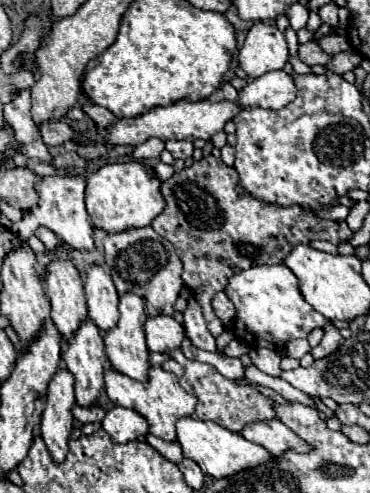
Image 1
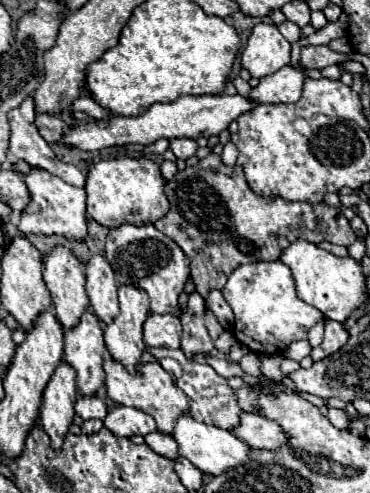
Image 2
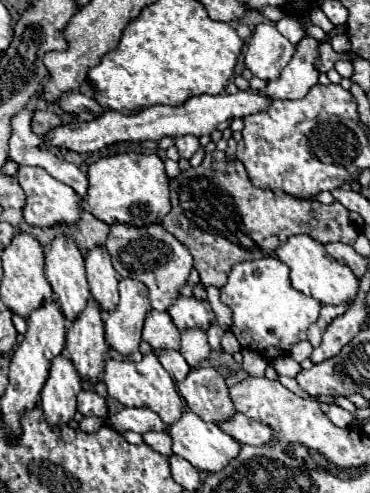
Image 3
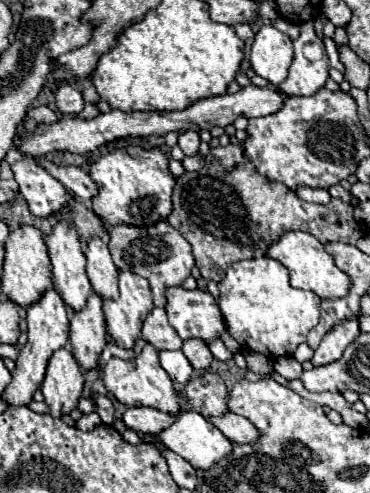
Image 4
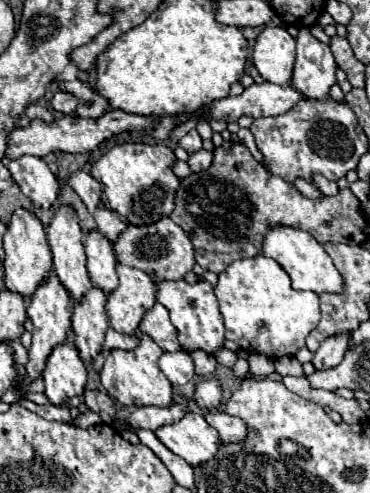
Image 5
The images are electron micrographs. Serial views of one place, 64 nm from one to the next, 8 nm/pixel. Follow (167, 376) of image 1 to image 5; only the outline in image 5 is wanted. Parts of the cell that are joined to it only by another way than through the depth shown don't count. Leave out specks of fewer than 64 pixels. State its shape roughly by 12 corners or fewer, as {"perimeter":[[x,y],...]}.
{"perimeter":[[148,334],[112,350],[100,372],[108,396],[126,406],[168,406],[172,384]]}

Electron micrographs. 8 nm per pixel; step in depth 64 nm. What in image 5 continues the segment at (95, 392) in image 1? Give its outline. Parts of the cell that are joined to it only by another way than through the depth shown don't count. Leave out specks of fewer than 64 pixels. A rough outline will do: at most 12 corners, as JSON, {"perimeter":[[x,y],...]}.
{"perimeter":[[92,286],[74,304],[74,346],[94,360],[108,330],[106,294]]}

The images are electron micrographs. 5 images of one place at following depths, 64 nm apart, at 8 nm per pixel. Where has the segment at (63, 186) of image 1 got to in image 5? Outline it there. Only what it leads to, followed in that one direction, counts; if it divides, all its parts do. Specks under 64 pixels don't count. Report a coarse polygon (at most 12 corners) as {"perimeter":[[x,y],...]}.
{"perimeter":[[20,156],[8,170],[20,190],[42,208],[60,184],[38,156]]}

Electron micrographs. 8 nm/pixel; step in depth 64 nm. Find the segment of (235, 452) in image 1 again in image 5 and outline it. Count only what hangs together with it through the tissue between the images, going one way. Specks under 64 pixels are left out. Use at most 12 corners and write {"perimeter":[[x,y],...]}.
{"perimeter":[[188,416],[160,426],[156,436],[192,466],[208,462],[220,446],[218,432]]}

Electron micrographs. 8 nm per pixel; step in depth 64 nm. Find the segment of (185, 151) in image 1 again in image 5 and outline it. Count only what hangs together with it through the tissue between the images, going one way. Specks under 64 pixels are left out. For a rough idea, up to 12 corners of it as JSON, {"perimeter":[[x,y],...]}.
{"perimeter":[[192,128],[180,144],[188,154],[202,148],[198,130]]}

